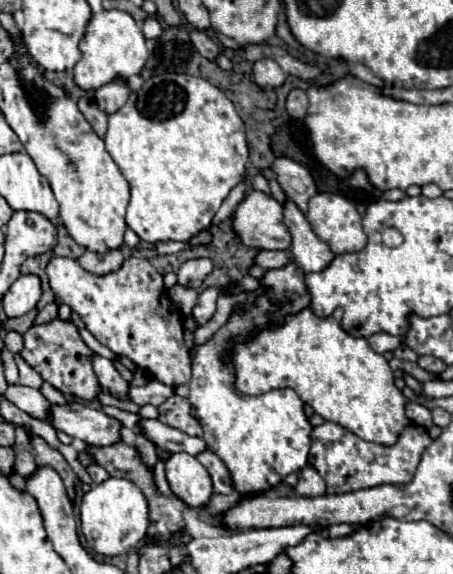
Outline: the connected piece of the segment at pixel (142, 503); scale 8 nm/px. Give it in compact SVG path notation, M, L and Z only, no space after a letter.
M108 478L102 484L92 486L88 494L82 496L80 506L80 526L88 544L102 556L120 556L134 548L148 532L148 500L142 490L128 478Z

